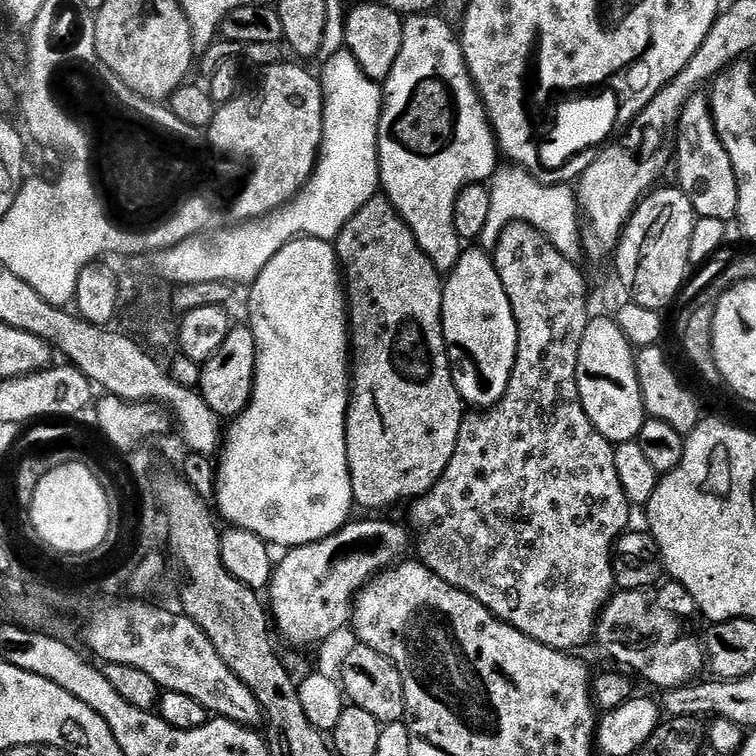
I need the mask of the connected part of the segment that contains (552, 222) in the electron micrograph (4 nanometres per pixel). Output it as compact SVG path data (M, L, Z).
M495 181L489 192L491 194L489 217L483 234L480 235L481 245L488 250L496 247L501 232L512 222L526 222L535 227L547 237L549 243L554 245L560 253L570 251L570 232L579 227L580 211L578 198L575 191L568 184L546 184L540 192L514 192L509 196L506 186L502 182Z

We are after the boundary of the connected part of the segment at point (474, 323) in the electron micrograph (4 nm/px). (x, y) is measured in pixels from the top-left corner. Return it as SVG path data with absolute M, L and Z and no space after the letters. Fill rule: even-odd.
M465 247L458 262L447 273L442 298L442 330L445 344L456 344L456 360L460 360L457 368L464 368L464 372L472 376L472 380L460 380L460 384L468 384L460 395L465 405L477 404L477 409L484 410L500 401L514 370L519 326L493 257L483 247Z

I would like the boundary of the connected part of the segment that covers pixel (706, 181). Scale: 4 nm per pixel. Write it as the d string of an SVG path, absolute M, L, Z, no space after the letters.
M698 90L692 93L684 102L684 108L677 120L677 131L680 132L676 144L678 160L677 185L687 195L693 211L704 219L714 218L725 224L735 219L737 204L740 197L737 194L736 172L730 162L729 154L724 144L717 136L707 95Z

